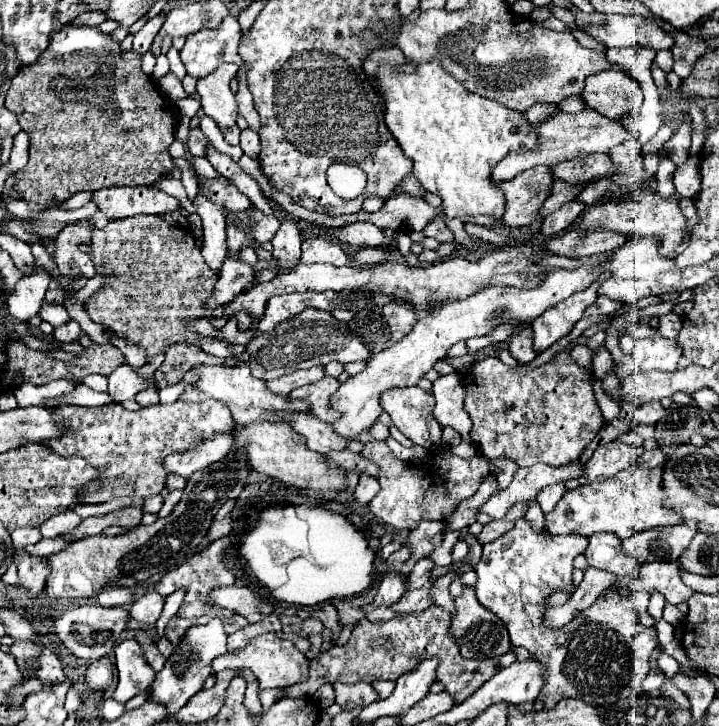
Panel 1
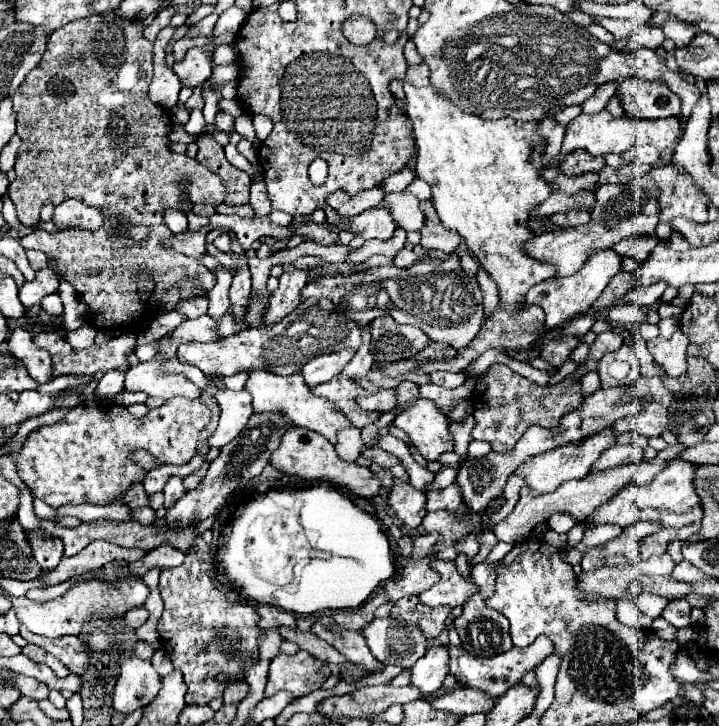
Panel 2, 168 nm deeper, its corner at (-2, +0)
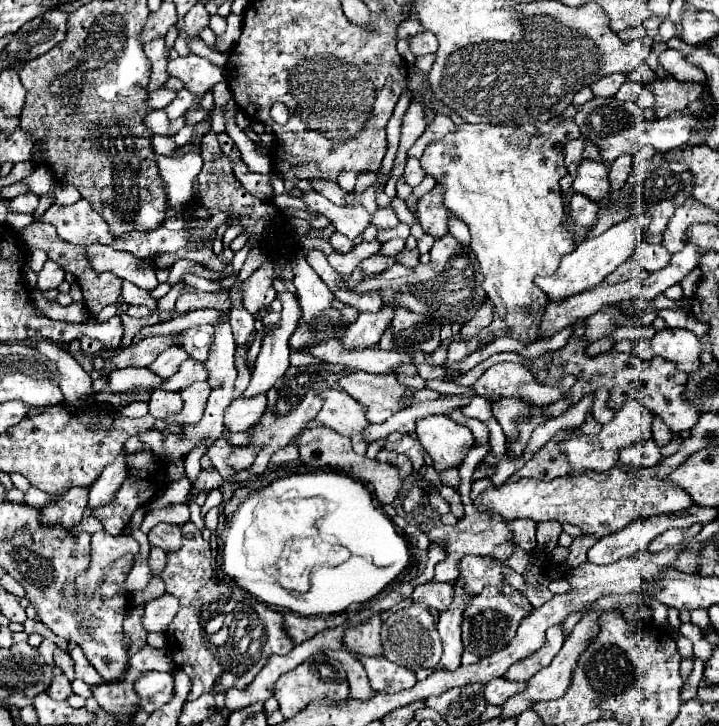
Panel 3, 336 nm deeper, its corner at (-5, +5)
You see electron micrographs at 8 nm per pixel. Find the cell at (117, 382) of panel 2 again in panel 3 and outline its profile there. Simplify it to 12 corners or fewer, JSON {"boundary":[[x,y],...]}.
{"boundary":[[267,396],[237,398],[225,412],[225,426],[241,432],[257,424]]}

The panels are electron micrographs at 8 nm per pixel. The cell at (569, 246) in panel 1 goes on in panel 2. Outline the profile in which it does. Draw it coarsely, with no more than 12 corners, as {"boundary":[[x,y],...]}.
{"boundary":[[654,235],[626,237],[614,245],[620,257],[642,263],[656,245]]}

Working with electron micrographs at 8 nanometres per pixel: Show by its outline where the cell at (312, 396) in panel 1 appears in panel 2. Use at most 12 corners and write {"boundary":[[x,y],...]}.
{"boundary":[[342,375],[312,389],[342,411],[354,427],[366,427],[380,413],[364,411],[356,397],[368,395]]}

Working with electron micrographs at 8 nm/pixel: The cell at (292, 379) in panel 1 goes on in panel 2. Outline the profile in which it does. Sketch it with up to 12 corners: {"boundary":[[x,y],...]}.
{"boundary":[[338,351],[308,361],[300,373],[308,387],[338,375],[354,351]]}

